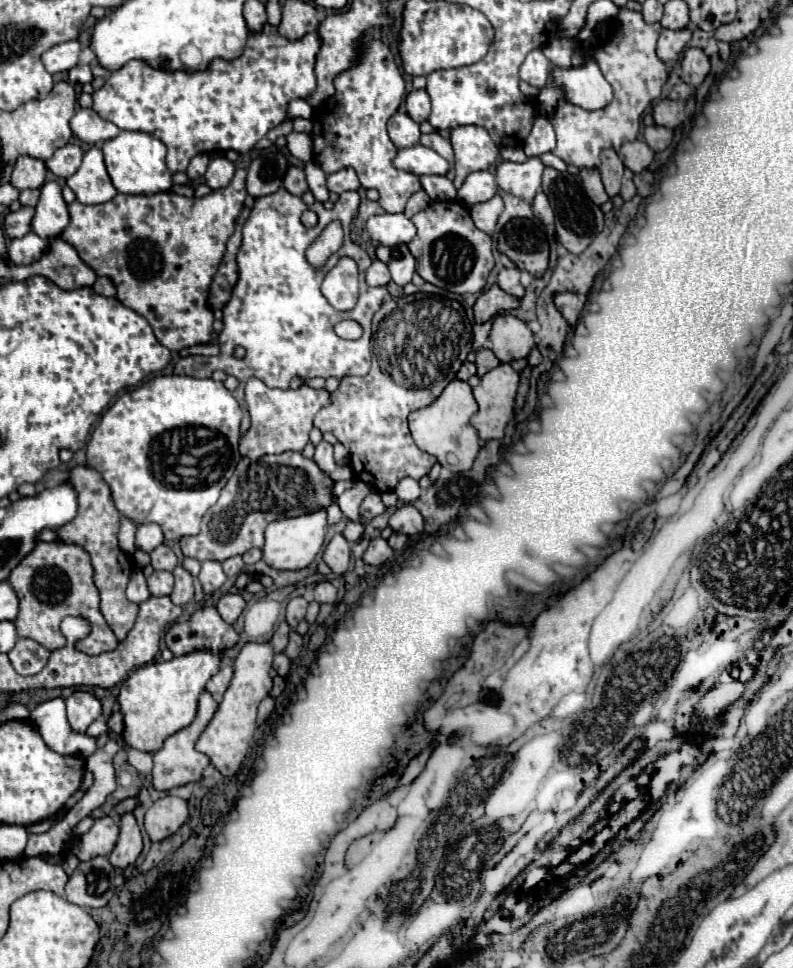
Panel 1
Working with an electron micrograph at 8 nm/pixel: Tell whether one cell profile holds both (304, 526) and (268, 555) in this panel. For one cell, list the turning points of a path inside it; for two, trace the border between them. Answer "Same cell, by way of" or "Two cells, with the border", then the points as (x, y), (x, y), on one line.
Same cell, by way of (274, 543)

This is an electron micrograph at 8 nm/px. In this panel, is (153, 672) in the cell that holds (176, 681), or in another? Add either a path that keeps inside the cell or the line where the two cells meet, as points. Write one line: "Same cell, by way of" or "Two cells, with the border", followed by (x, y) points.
Same cell, by way of (157, 680)

